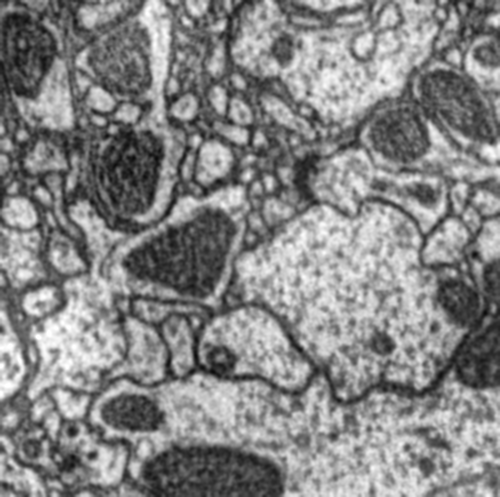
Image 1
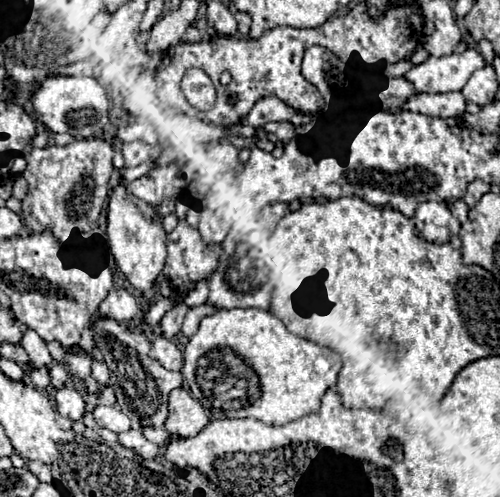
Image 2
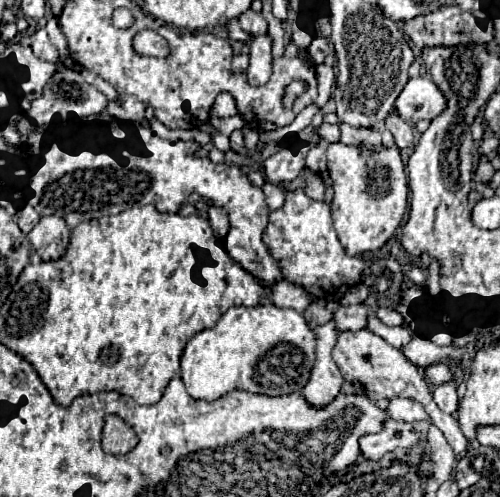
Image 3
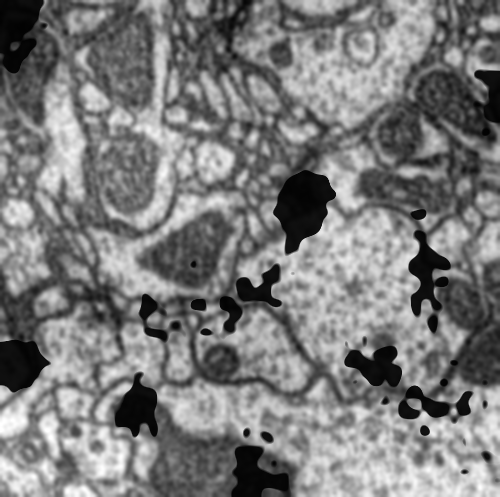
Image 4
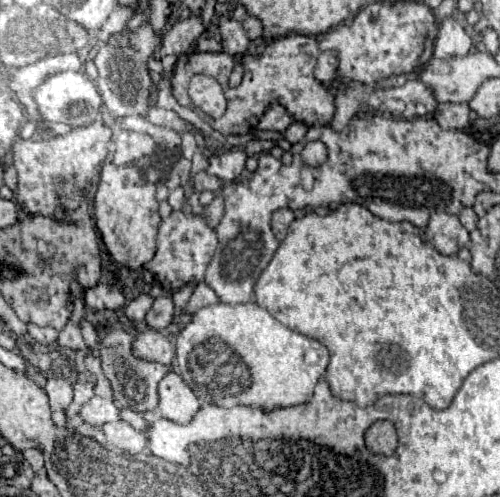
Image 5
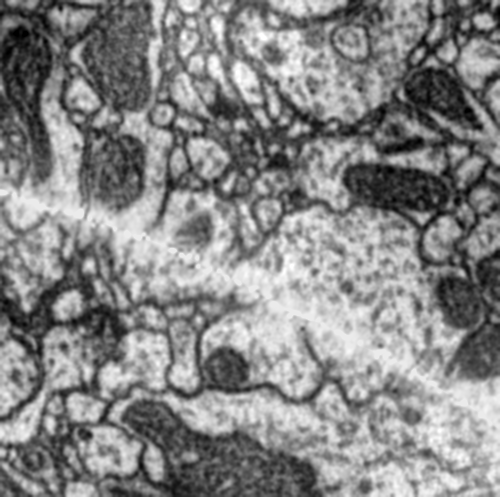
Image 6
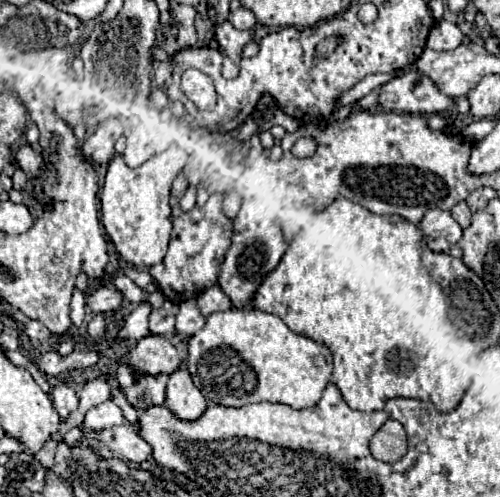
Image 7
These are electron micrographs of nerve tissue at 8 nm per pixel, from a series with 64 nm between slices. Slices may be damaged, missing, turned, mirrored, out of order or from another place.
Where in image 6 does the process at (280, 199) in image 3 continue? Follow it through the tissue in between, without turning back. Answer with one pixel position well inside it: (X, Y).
(227, 188)

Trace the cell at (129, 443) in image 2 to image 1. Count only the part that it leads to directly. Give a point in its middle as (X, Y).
(100, 464)

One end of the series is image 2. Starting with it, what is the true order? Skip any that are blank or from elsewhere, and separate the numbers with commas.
2, 5, 7, 3, 6, 4, 1

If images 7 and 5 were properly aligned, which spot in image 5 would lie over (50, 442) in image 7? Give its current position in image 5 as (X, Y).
(42, 437)

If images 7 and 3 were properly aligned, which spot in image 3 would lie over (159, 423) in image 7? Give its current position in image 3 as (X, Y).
(348, 418)

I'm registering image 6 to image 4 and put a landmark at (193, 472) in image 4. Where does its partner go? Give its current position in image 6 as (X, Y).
(200, 476)

